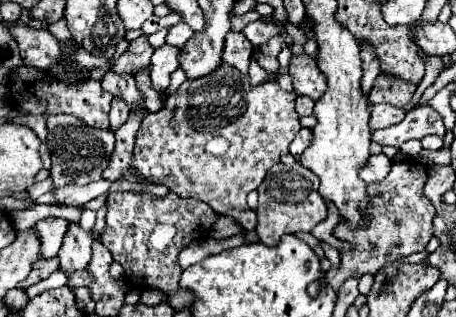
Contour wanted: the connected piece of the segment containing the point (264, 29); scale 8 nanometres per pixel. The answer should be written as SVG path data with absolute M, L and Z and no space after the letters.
M257 20L249 23L243 30L242 33L247 37L253 46L258 46L269 40L270 37L275 35L282 35L291 45L290 36L287 32L282 33L278 27L271 23L265 23L261 20Z

